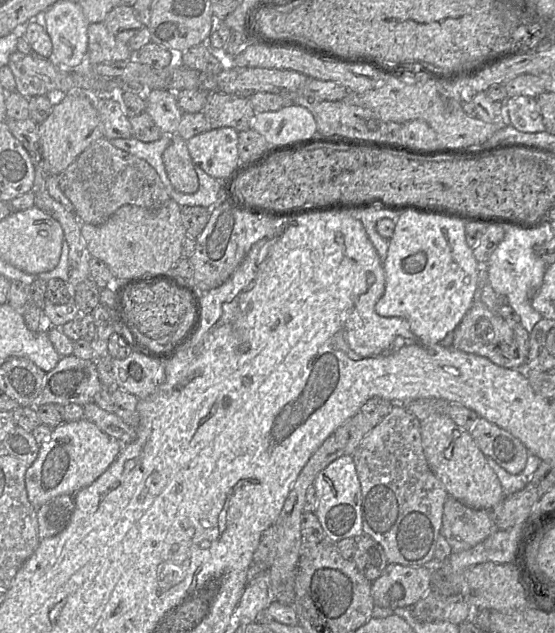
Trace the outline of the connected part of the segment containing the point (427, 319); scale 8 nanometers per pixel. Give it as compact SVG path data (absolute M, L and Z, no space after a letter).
M412 210L399 214L383 261L385 291L375 304L378 315L405 319L412 333L427 343L438 343L454 331L473 305L482 279L482 265L466 242L465 223Z

